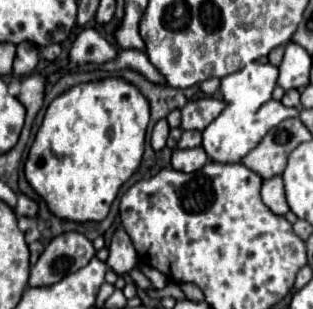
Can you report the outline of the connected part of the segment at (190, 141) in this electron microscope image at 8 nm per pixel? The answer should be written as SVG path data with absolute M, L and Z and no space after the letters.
M189 130L189 132L183 132L177 148L195 148L195 146L201 146L201 132L199 130Z

